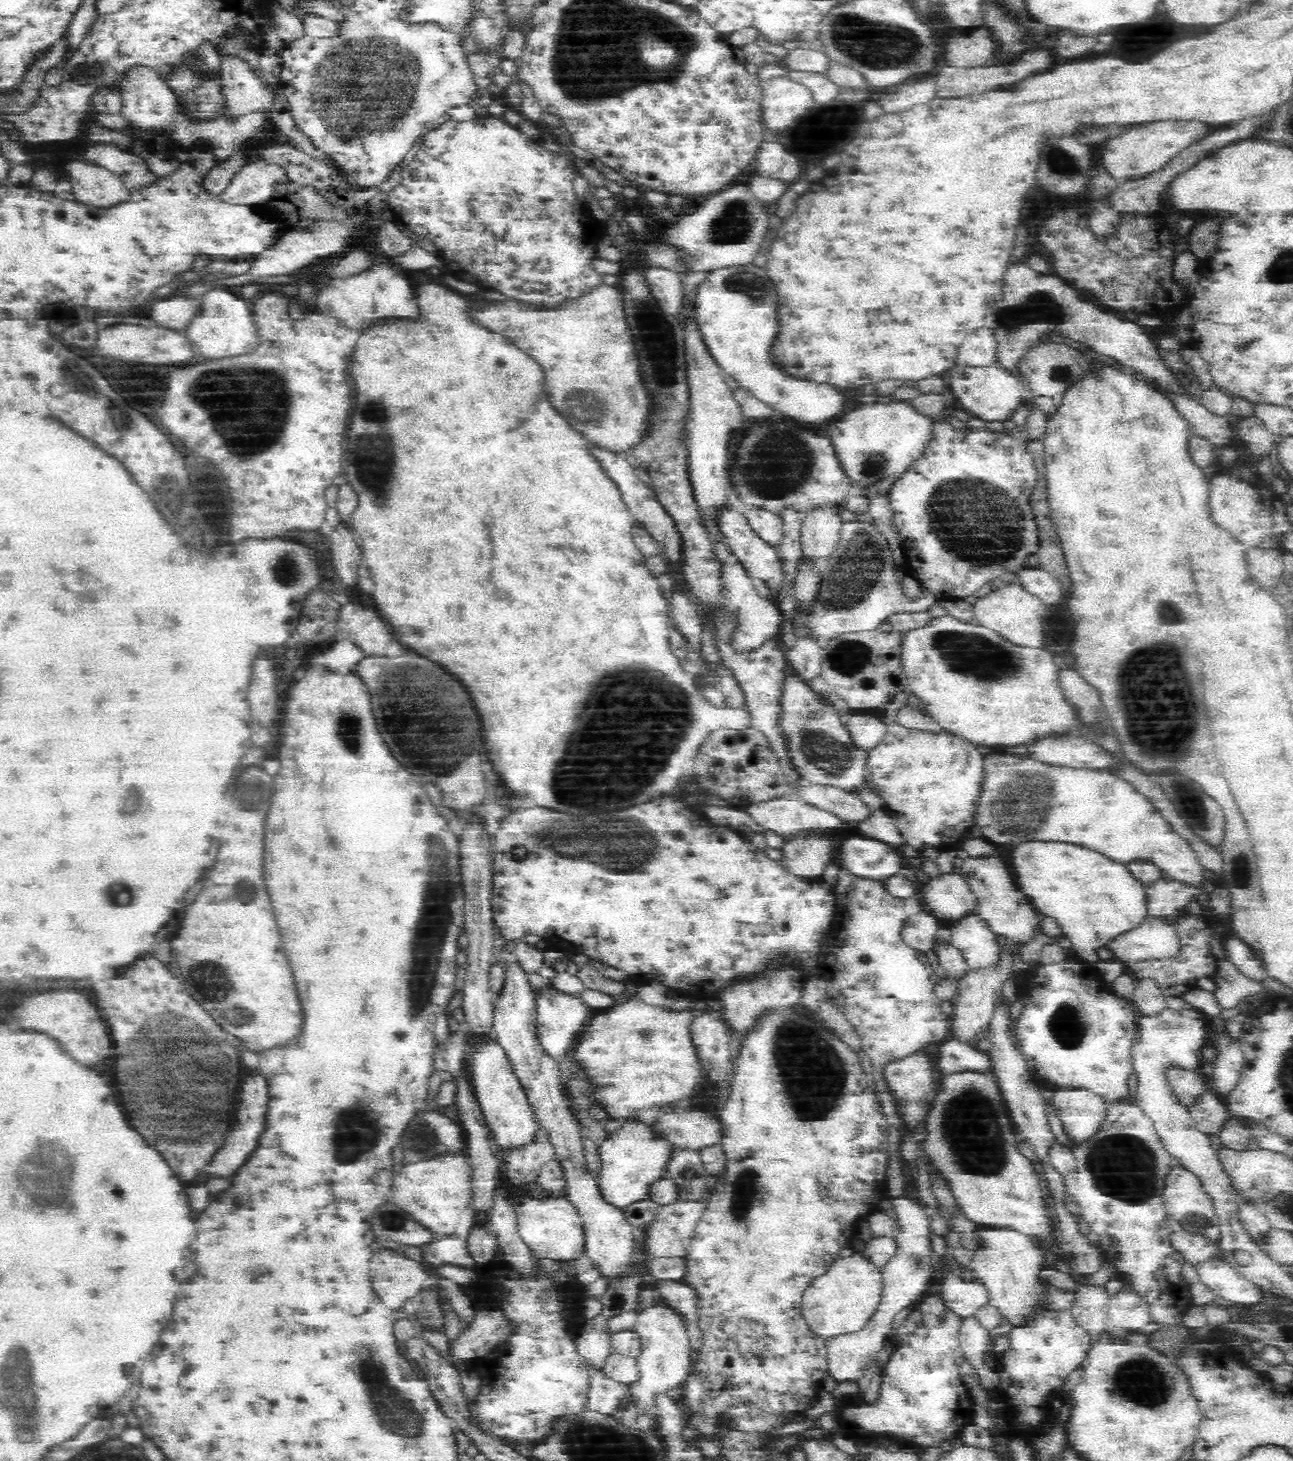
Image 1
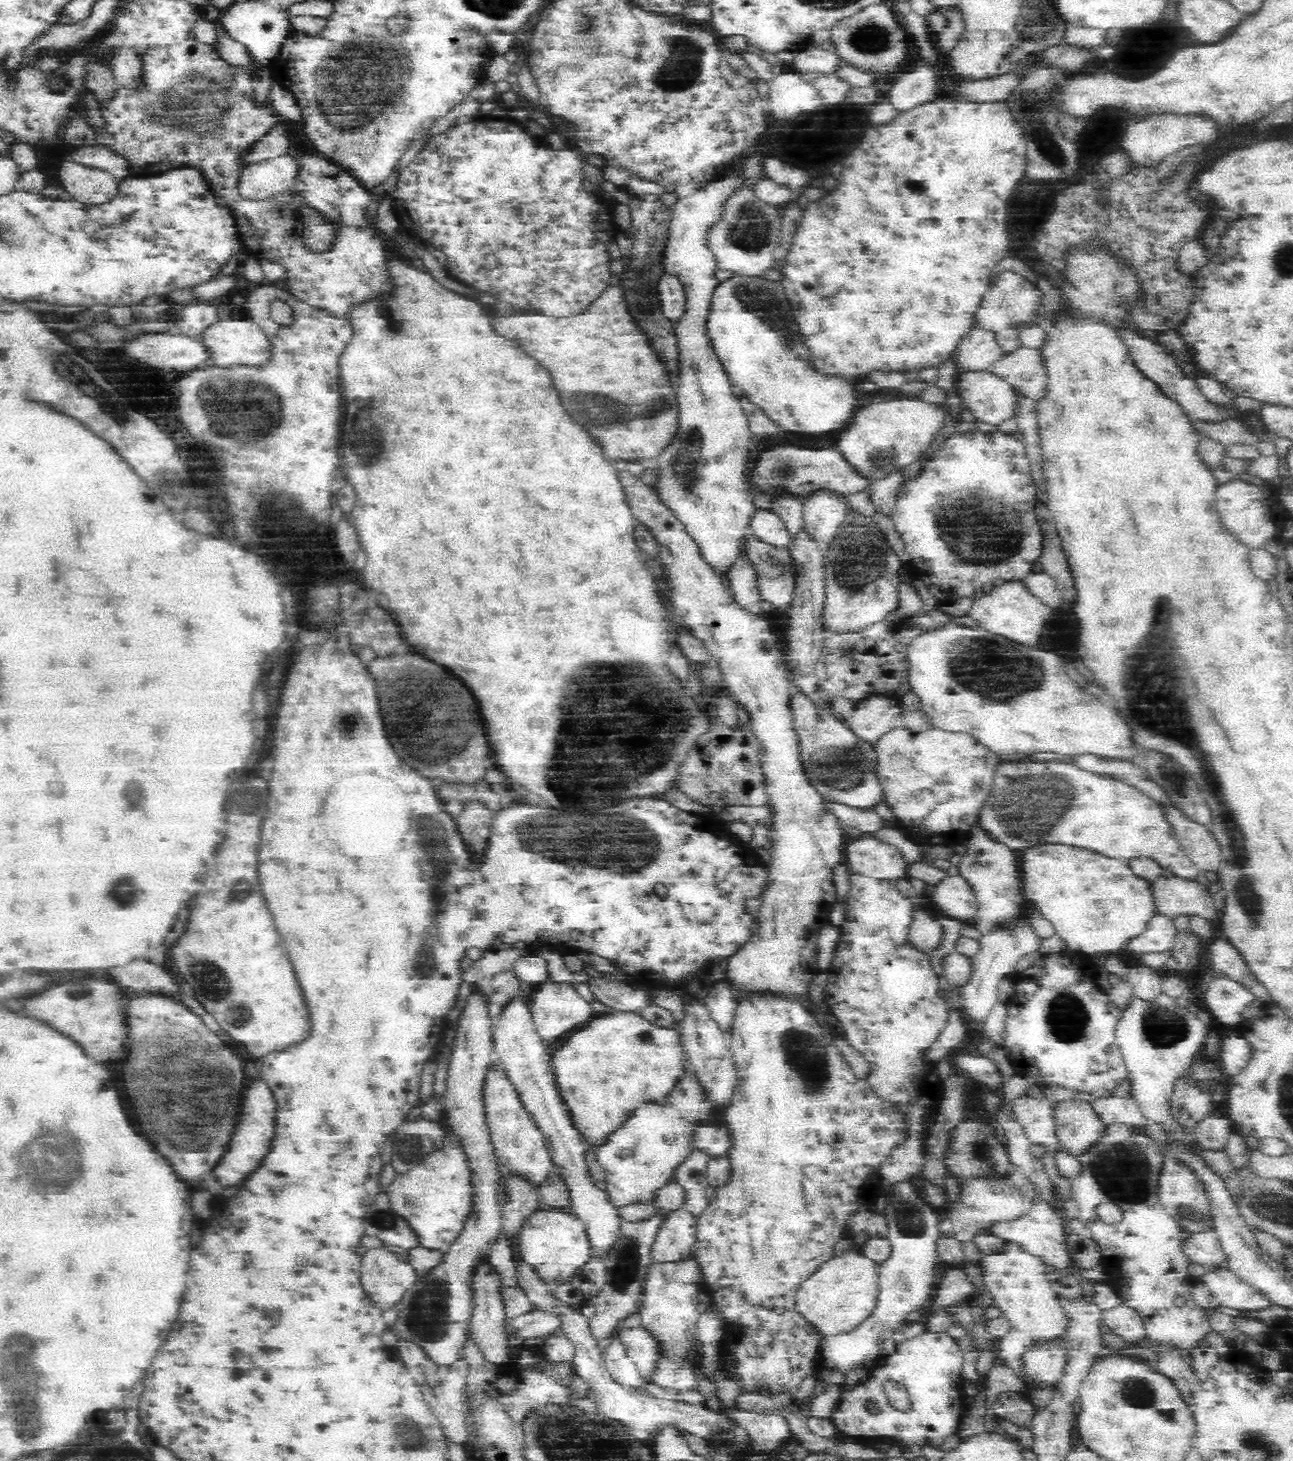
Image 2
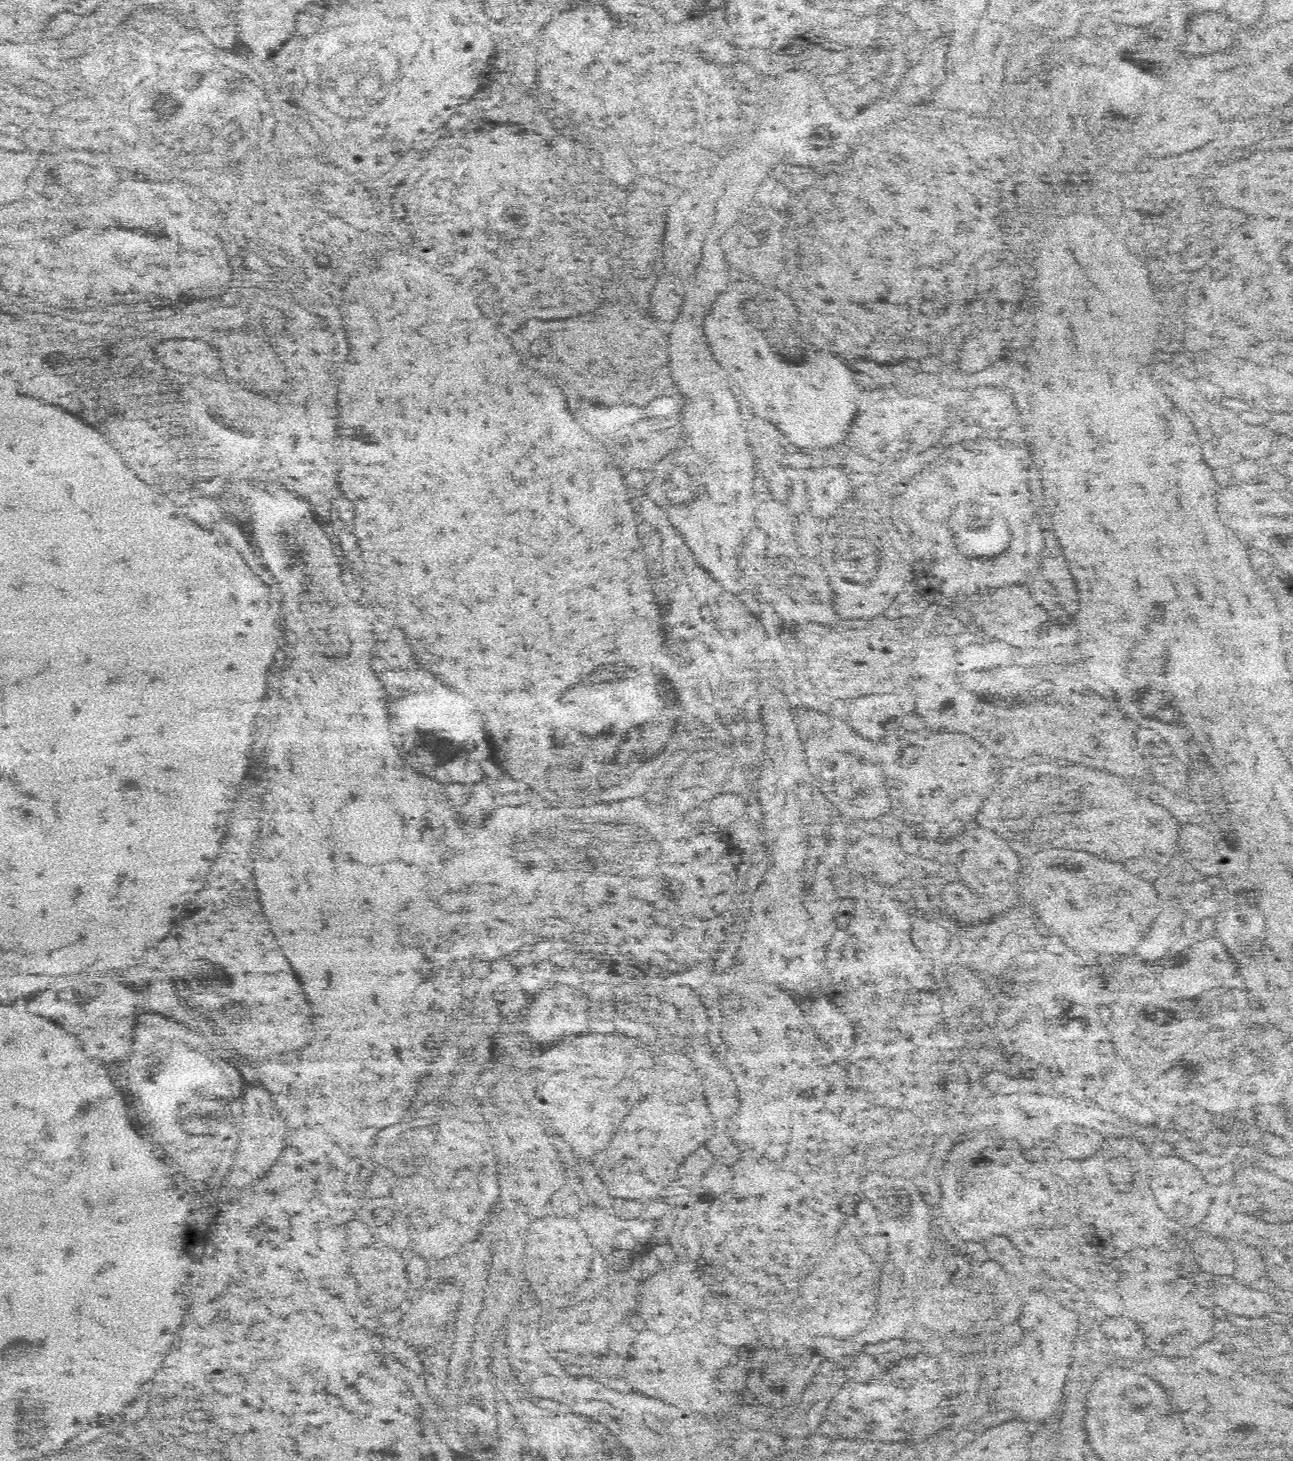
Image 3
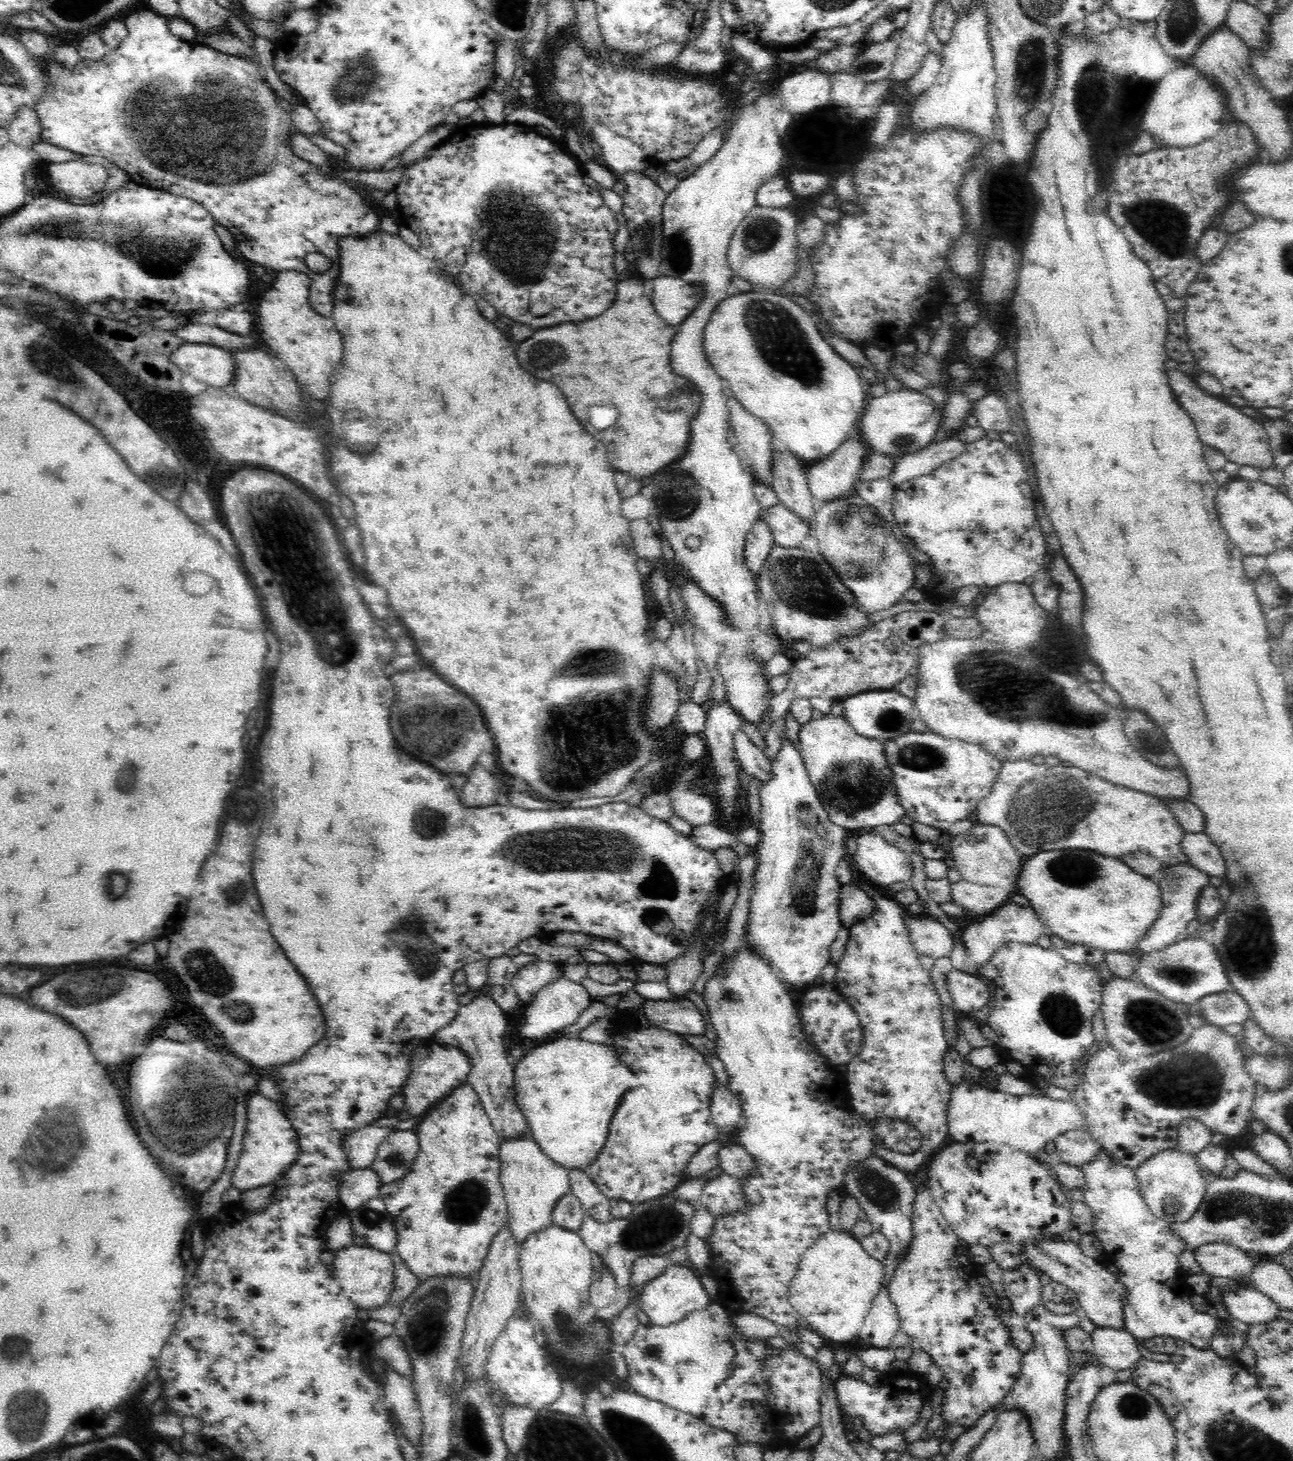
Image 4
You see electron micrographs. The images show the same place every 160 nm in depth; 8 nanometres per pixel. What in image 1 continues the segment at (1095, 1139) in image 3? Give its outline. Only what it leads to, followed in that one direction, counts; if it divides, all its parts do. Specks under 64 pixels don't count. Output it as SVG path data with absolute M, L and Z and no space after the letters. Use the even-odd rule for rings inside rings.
M1055 1089L1051 1100L1056 1116L1073 1147L1088 1142L1107 1118L1108 1104L1088 1090Z

